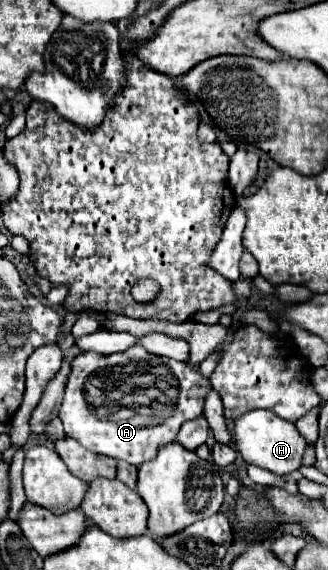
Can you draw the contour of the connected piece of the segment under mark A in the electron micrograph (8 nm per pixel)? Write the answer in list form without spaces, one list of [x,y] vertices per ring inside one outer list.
[[[132,346],[110,356],[80,352],[70,364],[72,370],[58,414],[66,436],[78,440],[86,450],[134,466],[142,466],[162,446],[174,442],[184,422],[200,418],[206,394],[212,390],[210,380],[200,374],[198,366],[154,356],[142,346]]]

